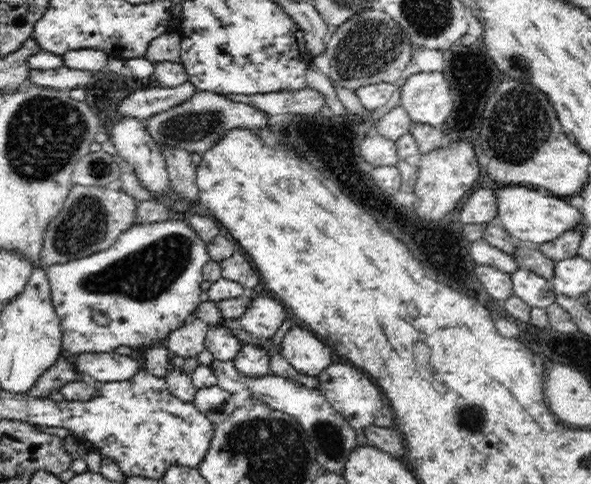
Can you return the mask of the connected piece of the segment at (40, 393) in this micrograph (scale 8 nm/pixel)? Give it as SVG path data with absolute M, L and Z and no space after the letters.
M63 353L62 356L48 369L45 370L36 384L26 393L32 397L48 397L53 390L72 381L84 381L88 378L76 371L72 355Z

